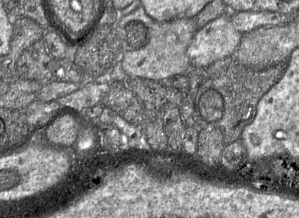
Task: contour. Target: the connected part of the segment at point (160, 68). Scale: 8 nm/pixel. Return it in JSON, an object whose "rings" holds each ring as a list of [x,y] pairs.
{"rings":[[[195,16],[192,18],[176,18],[169,21],[155,21],[149,29],[147,44],[139,49],[131,49],[124,53],[122,68],[128,77],[139,77],[154,81],[162,81],[169,77],[187,74],[191,62],[187,56],[187,48],[198,30]]]}

